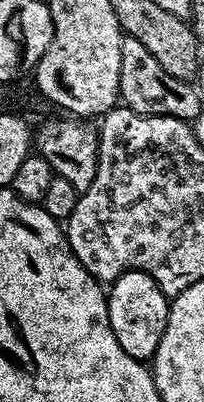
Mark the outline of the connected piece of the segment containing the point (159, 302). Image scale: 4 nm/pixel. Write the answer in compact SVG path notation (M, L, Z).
M130 269L112 282L108 286L107 296L111 331L115 331L119 347L123 347L123 351L127 351L127 355L131 355L137 361L148 362L163 339L171 304L170 298L158 287L155 279L151 279L149 273L140 273L138 269Z

